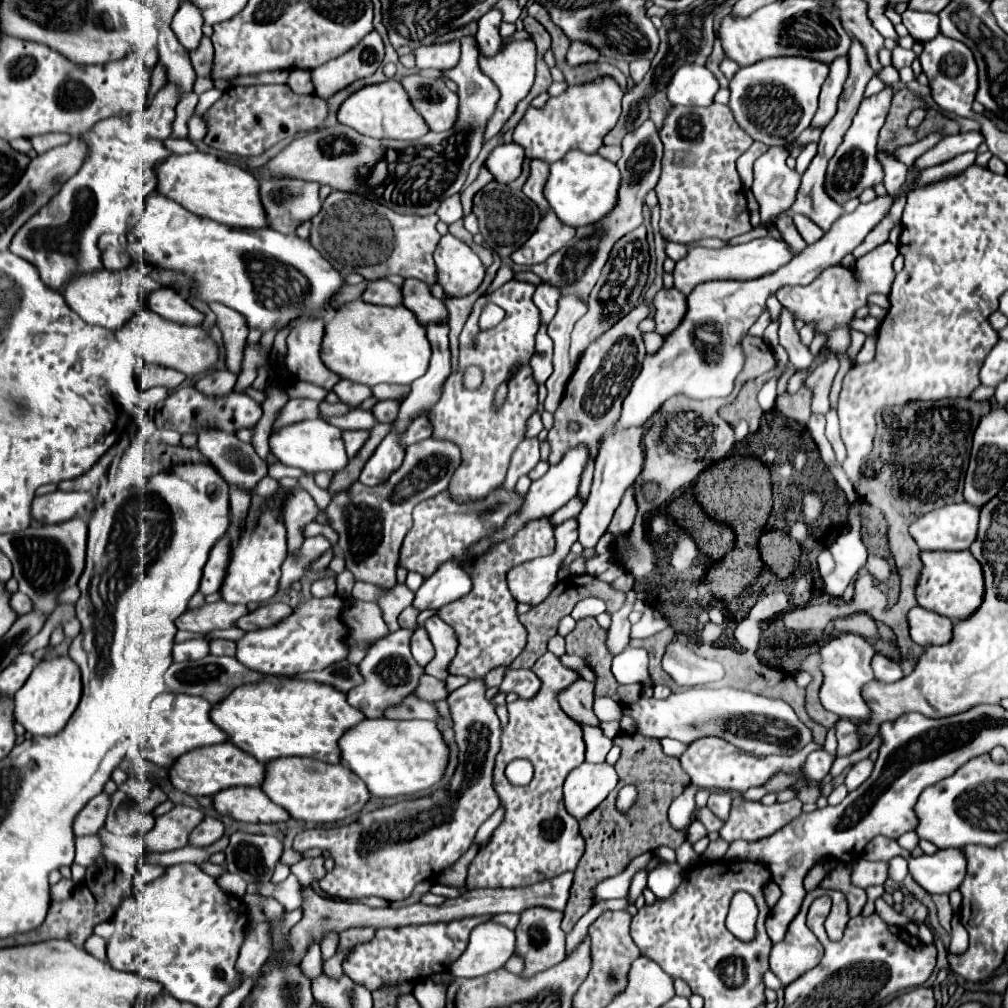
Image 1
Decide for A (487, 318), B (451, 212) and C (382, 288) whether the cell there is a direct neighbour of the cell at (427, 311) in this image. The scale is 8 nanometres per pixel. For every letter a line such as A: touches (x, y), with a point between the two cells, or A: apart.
A: apart
B: apart
C: touches (401, 295)

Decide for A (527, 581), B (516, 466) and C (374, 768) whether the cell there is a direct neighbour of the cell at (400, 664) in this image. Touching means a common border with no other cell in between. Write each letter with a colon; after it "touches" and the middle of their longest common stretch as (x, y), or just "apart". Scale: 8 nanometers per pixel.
A: apart
B: apart
C: touches (373, 717)

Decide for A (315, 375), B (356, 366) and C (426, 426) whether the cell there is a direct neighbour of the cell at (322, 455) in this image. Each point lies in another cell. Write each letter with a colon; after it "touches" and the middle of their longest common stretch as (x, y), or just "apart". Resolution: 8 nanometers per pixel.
A: apart
B: apart
C: apart

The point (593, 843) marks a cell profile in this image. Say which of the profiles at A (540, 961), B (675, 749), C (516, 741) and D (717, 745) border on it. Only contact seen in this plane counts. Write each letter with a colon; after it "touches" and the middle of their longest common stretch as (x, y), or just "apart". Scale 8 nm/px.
A: touches (560, 924)
B: touches (664, 751)
C: touches (584, 842)
D: touches (683, 770)

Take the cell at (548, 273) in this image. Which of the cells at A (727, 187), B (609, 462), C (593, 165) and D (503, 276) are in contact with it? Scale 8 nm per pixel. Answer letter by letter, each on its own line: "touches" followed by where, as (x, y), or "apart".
A: touches (661, 158)
B: apart
C: touches (617, 200)
D: touches (509, 267)

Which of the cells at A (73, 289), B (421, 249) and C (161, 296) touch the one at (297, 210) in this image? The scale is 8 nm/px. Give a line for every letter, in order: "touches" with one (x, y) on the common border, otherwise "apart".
A: apart
B: touches (318, 211)
C: apart

